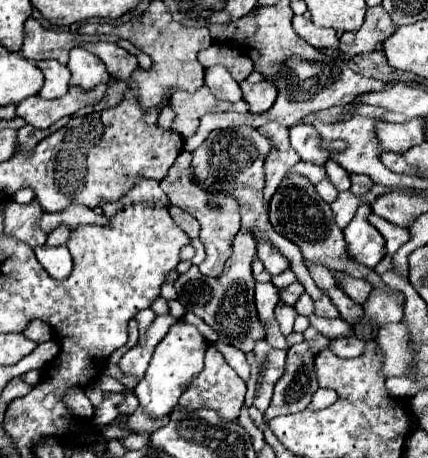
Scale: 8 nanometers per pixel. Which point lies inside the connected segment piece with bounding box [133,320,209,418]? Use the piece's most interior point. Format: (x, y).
(178, 358)

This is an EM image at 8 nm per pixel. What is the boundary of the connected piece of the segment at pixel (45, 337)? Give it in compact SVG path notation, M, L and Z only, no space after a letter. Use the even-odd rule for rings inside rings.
M33 320L29 322L29 326L25 328L23 334L30 340L35 341L38 344L47 342L53 338L53 330L49 324L41 322L41 320Z

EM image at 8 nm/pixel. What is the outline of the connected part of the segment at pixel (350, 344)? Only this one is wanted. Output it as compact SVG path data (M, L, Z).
M355 334L329 340L329 350L333 350L339 358L357 358L363 354L363 348L365 348L365 342L355 338Z

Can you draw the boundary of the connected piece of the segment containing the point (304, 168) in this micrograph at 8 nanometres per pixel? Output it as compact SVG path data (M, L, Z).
M299 162L291 168L291 172L299 172L299 174L305 174L313 184L321 182L327 178L325 174L325 166L313 166L313 162Z

